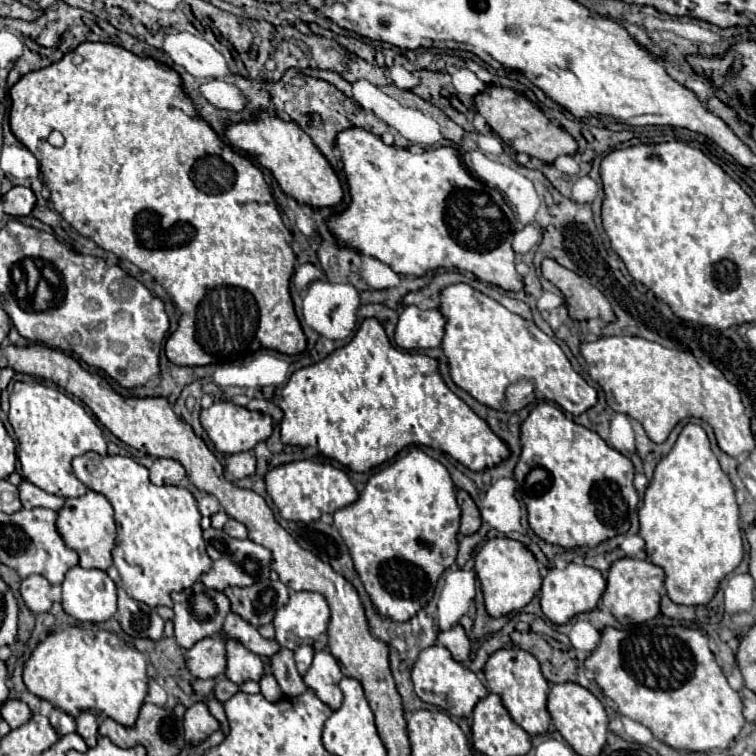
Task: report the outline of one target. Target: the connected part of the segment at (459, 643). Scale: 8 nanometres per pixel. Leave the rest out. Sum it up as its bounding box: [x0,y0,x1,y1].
[437,625,471,663]

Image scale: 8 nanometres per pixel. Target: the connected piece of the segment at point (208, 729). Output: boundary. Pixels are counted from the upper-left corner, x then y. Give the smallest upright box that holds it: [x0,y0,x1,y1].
[185,703,219,745]

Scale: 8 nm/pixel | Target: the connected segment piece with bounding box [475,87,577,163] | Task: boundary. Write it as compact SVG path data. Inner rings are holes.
M487 87L475 97L477 111L485 117L487 125L517 153L527 153L545 163L553 163L559 155L573 155L577 151L575 139L563 129L553 125L541 109L531 105L523 95L505 87Z

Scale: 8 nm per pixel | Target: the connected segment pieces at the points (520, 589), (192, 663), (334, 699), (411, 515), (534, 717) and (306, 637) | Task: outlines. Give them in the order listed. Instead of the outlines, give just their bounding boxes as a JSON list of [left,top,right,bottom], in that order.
[[475,537,541,617],[185,635,225,679],[305,651,343,709],[335,447,461,621],[483,649,551,735],[275,591,329,651]]

